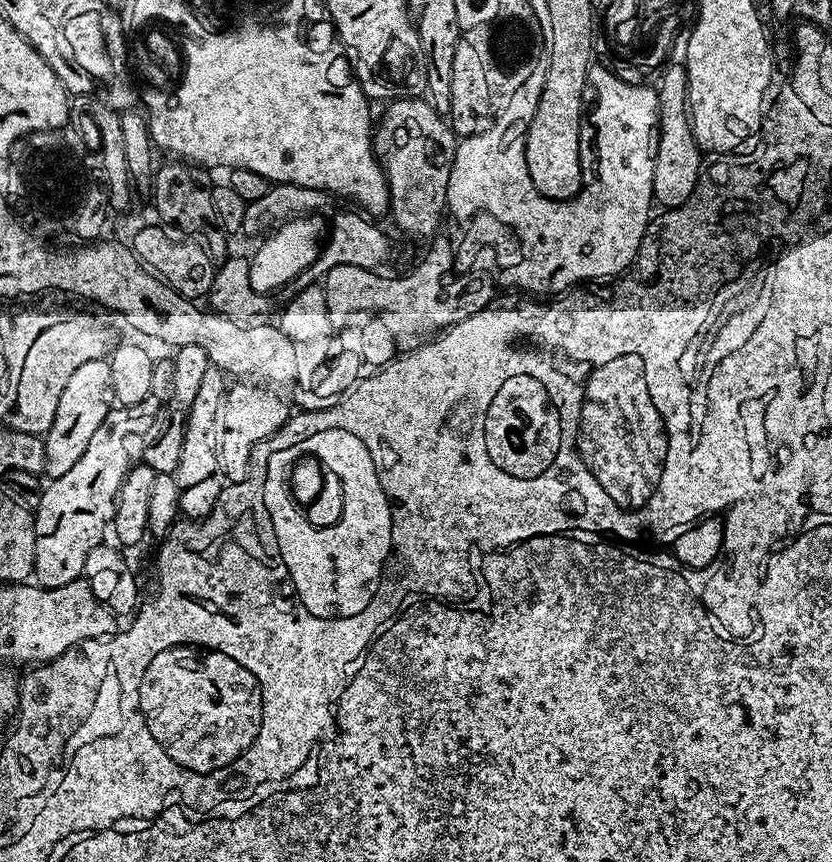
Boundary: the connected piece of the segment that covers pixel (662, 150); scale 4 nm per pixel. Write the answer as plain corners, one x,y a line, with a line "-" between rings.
669,63
663,69
664,77
658,83
660,93
660,134
656,138
656,161
654,162
654,186
652,195
657,205
665,204
665,209
671,210
680,207
691,198
692,192
702,175
702,149
696,143
696,135
692,132
692,121
688,118
688,79
683,63

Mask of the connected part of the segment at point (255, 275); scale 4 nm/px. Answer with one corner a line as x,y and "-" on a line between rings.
320,212
298,215
286,220
273,229
249,259
250,286
260,295
279,291
286,283
294,280
296,274
313,264
320,256
320,250
327,239
329,223

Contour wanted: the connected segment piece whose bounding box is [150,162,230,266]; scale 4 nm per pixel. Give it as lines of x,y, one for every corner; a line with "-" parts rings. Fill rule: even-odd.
172,162
176,164
160,165
153,173
153,183
150,191
154,198
154,208
160,216
161,223
165,225
176,224
186,232
202,232
205,248
215,265
221,265
228,258
227,233
216,224
216,215
213,212
213,202
211,191
206,187
200,187
199,182
192,178
193,169
182,162

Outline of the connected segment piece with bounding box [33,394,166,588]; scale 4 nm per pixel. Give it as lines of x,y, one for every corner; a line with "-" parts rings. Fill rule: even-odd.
159,394
146,397
142,402
129,404
127,406
113,407
106,414
97,430
94,430
85,453
74,467
67,470
65,474
53,477
43,487
40,493
39,505
34,510
35,518
35,566
33,577
35,581
44,588
61,588
70,582
77,580
83,575
86,558
90,550
96,545
103,543
105,532
107,534
112,518
116,512
117,498
120,496
121,484
128,476
133,466
139,463
143,457
145,448
150,443
148,433
151,435
157,427
156,415
161,415
166,400

